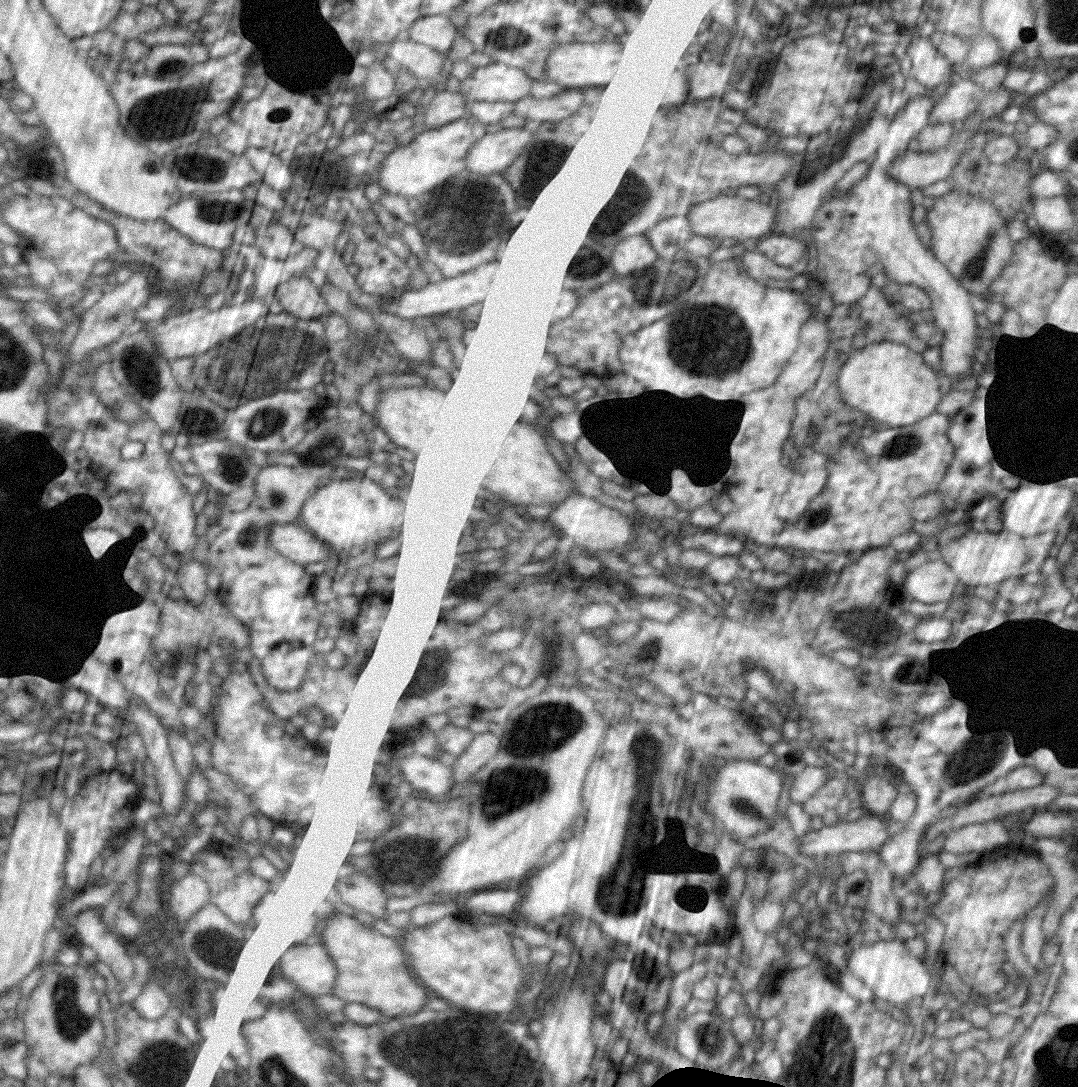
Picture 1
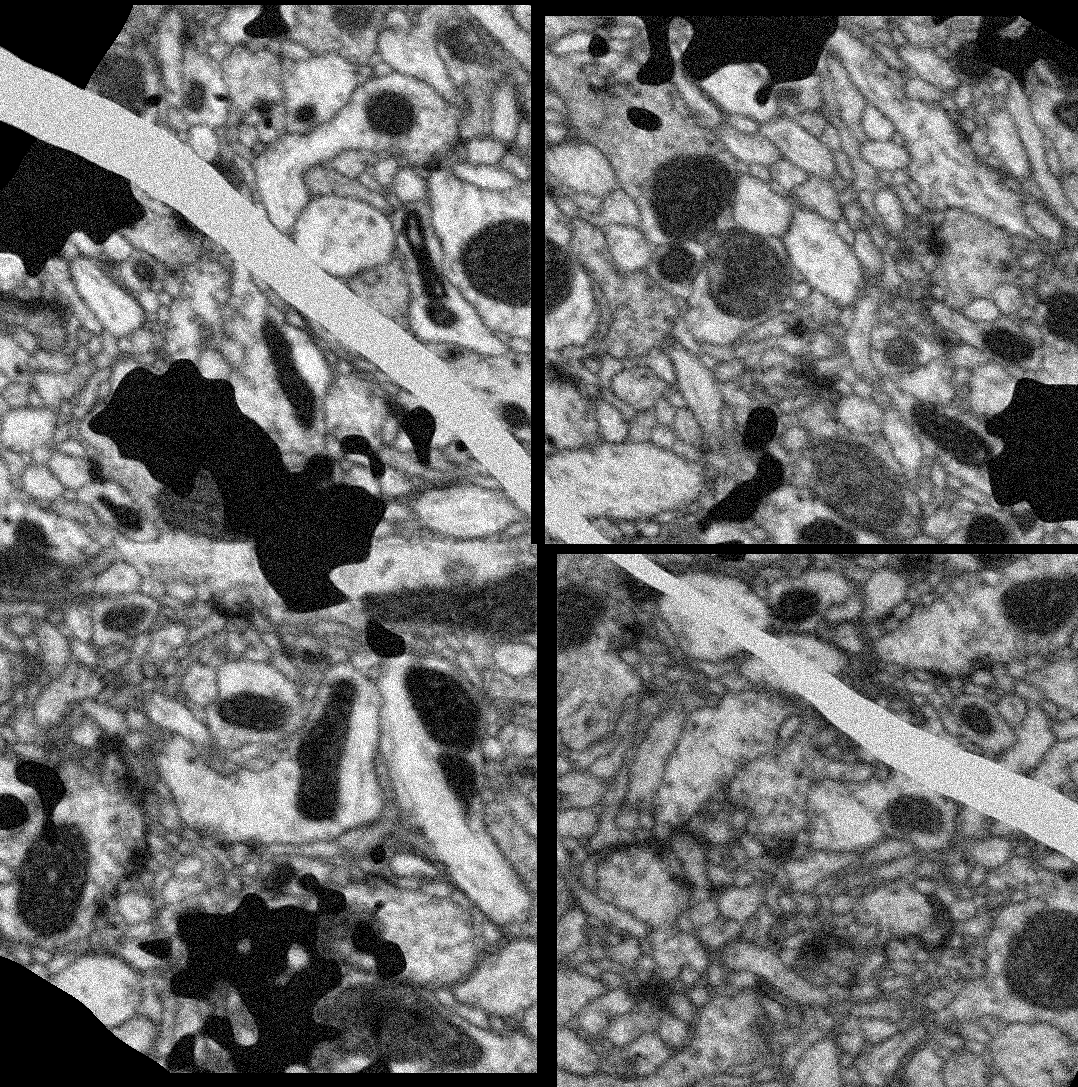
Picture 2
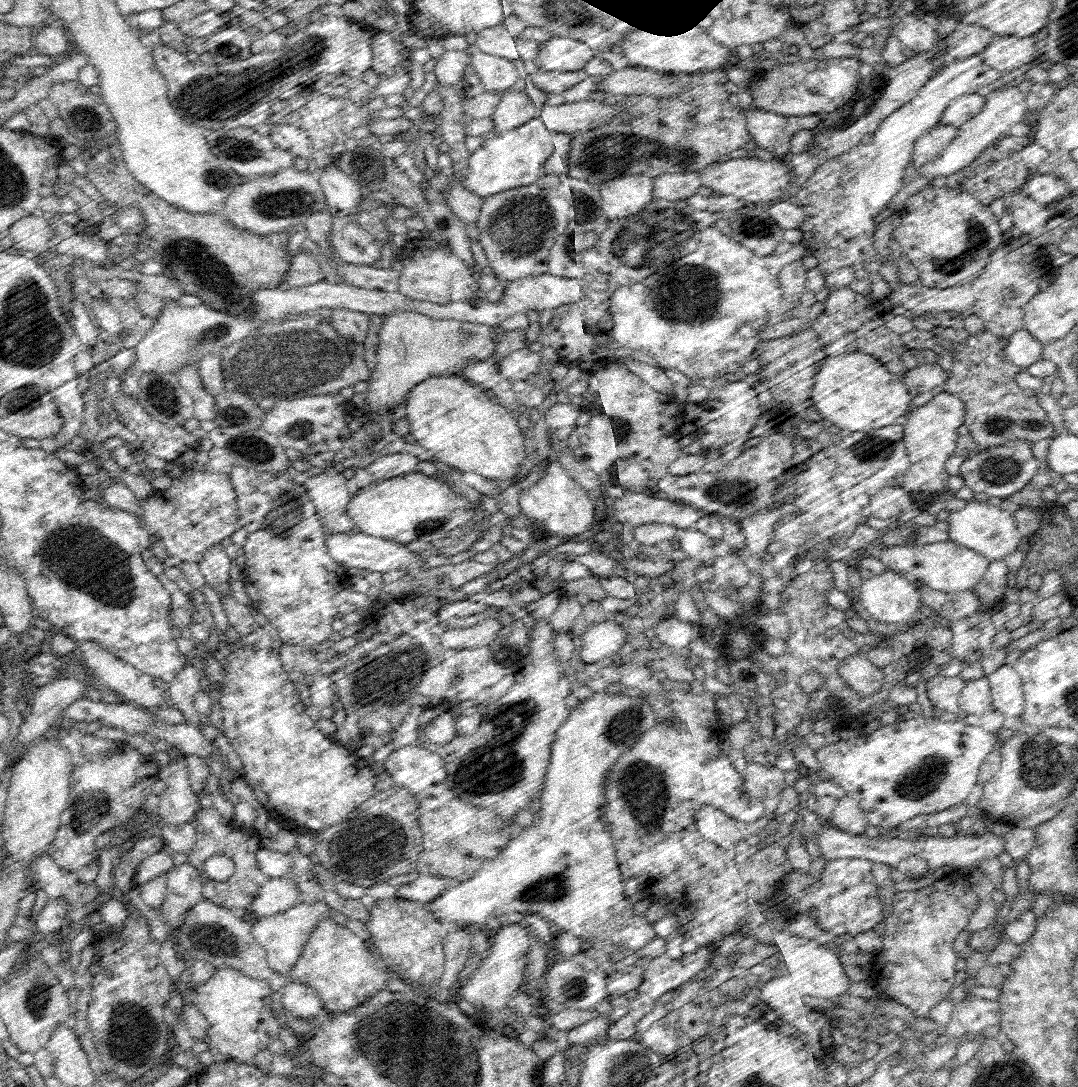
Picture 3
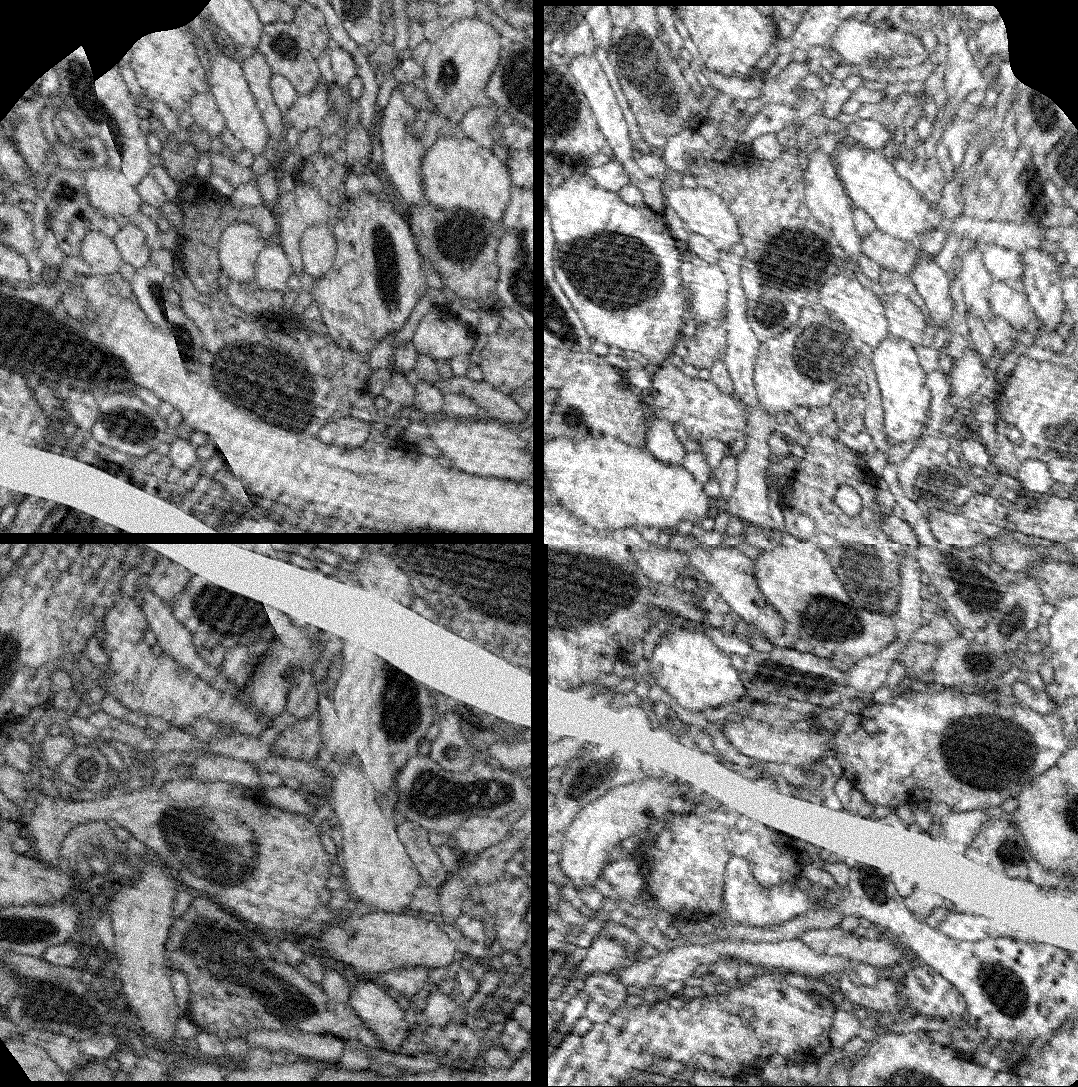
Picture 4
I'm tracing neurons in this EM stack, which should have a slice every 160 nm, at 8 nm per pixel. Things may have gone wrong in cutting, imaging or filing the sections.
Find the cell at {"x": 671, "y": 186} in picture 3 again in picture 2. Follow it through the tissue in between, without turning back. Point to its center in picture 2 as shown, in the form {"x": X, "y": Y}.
{"x": 616, "y": 208}

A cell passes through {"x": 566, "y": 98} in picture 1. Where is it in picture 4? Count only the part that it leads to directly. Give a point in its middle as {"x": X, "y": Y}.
{"x": 887, "y": 253}

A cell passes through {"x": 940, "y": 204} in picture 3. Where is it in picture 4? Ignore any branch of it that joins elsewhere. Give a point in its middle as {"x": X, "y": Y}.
{"x": 461, "y": 57}

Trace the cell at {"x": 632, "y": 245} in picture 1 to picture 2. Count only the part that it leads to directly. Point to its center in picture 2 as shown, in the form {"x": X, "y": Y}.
{"x": 628, "y": 250}

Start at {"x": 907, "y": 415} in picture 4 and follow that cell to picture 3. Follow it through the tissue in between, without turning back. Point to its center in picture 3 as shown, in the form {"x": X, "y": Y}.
{"x": 510, "y": 160}

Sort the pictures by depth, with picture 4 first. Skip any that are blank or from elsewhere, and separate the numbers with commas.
4, 2, 1, 3

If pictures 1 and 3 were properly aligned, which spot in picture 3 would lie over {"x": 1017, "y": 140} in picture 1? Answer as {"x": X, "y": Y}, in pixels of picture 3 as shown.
{"x": 1016, "y": 160}

